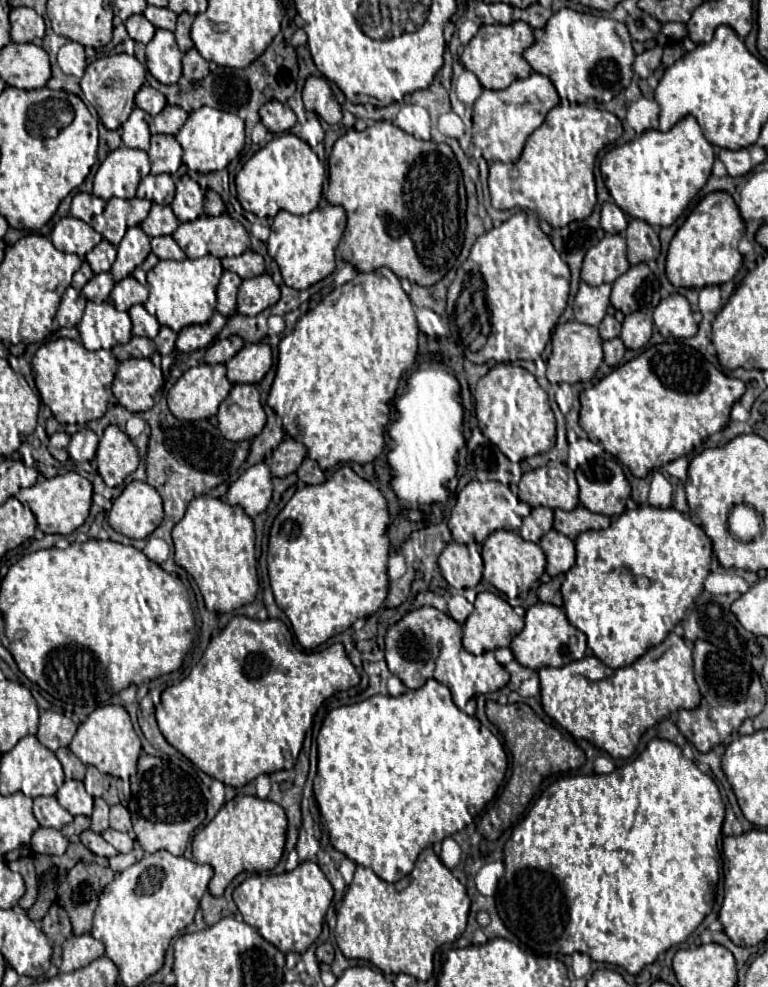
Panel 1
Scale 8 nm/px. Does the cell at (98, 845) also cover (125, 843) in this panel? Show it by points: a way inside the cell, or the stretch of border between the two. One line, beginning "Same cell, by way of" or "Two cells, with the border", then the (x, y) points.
Two cells, with the border (102, 834), (102, 836), (105, 838), (105, 841), (113, 845), (113, 847), (115, 847), (115, 849), (118, 851), (118, 854)

